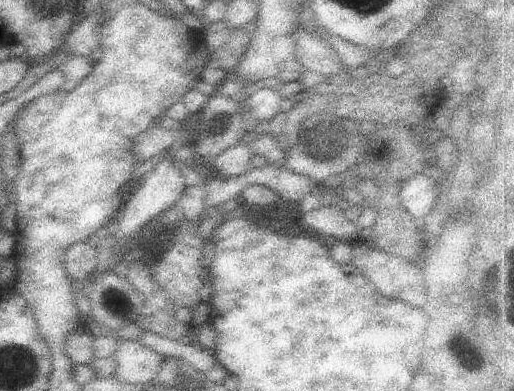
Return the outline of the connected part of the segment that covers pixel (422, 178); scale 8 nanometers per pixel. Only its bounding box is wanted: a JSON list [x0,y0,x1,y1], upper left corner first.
[400,174,438,218]

